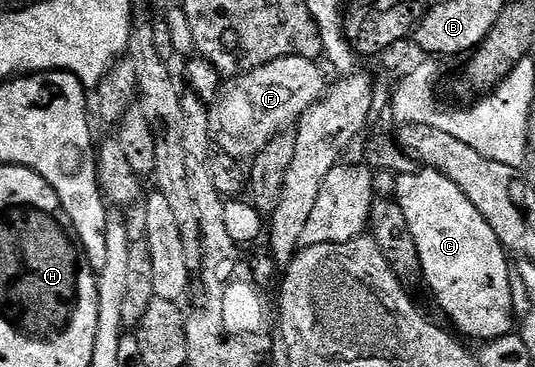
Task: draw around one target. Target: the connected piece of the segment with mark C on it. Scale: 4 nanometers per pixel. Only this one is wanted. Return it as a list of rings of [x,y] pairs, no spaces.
[[[425,167],[415,169],[418,169],[415,173],[406,173],[403,177],[399,176],[395,180],[392,197],[393,200],[398,202],[400,211],[404,211],[404,219],[408,219],[408,227],[412,231],[412,239],[416,239],[416,251],[420,251],[424,281],[430,284],[430,289],[434,292],[439,307],[450,316],[451,323],[459,329],[457,332],[463,338],[471,337],[472,340],[478,341],[477,343],[485,343],[495,341],[498,337],[511,336],[515,332],[514,320],[516,320],[516,314],[514,312],[514,300],[512,299],[512,263],[510,267],[511,258],[508,256],[506,248],[500,243],[500,239],[496,239],[496,231],[492,231],[492,227],[488,227],[488,219],[484,219],[484,215],[480,215],[480,211],[476,211],[476,207],[472,207],[472,199],[468,199],[468,195],[464,195],[464,191],[460,191],[460,187],[456,187],[456,183],[452,183],[452,179],[448,179],[448,175],[444,175],[438,169],[427,169]]]

